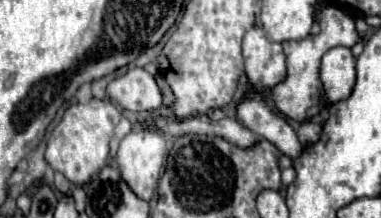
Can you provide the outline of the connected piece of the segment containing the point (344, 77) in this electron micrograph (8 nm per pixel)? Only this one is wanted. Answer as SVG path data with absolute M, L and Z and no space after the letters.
M334 47L322 57L320 79L330 103L342 101L356 83L356 59L348 47Z

